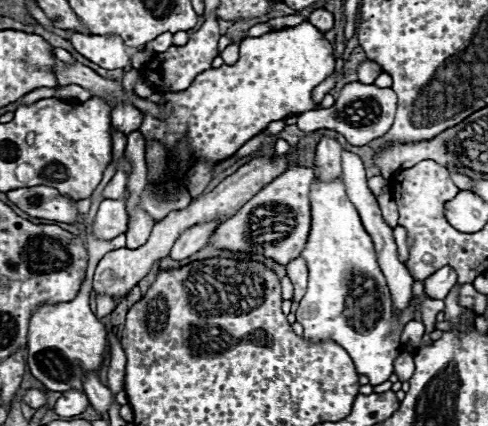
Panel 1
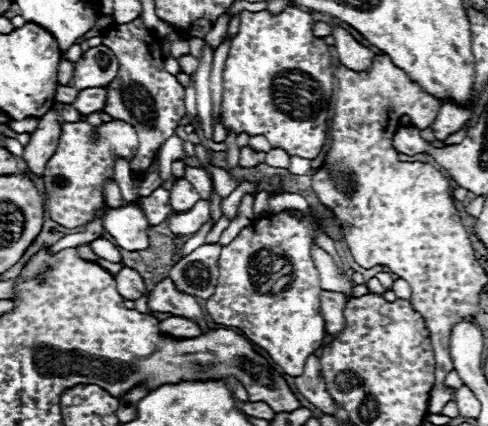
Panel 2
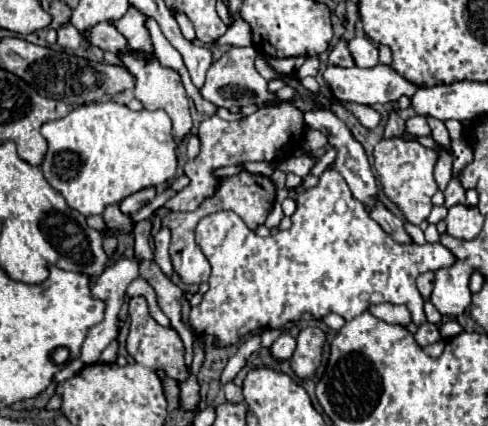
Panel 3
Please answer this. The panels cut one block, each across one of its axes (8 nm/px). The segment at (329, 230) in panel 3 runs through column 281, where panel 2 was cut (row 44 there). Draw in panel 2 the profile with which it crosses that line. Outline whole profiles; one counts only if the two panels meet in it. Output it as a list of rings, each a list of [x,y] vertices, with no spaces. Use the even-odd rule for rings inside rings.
[[[284,8],[278,16],[262,12],[240,14],[238,36],[230,44],[230,54],[224,66],[224,98],[222,114],[224,126],[232,128],[236,134],[248,132],[250,136],[264,134],[272,148],[282,148],[290,156],[302,156],[314,160],[328,138],[328,110],[332,106],[334,88],[334,68],[330,58],[330,46],[314,36],[314,16],[306,10]]]

